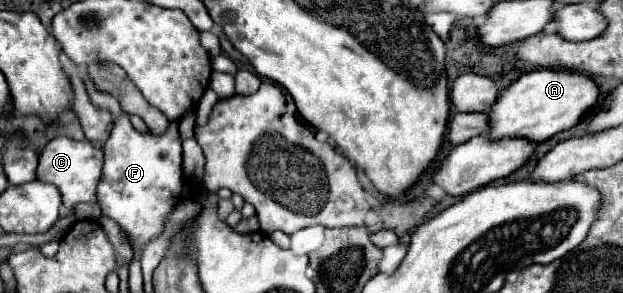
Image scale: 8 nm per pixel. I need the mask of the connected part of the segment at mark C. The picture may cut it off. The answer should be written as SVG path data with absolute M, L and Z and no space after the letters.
M58 136L52 138L44 150L40 152L40 160L38 160L38 180L40 182L50 182L54 184L60 194L62 194L62 202L68 210L72 210L76 204L88 202L94 204L96 202L96 186L102 178L102 150L92 148L92 144L88 140L78 142L66 136Z

